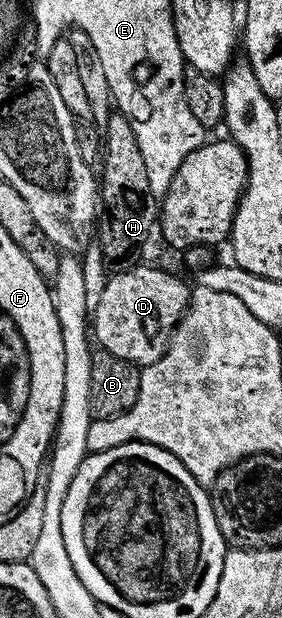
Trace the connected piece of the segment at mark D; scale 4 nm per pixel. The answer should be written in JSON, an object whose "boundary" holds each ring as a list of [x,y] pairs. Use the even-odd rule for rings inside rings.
{"boundary":[[[141,266],[109,275],[98,306],[90,314],[90,328],[94,333],[95,343],[103,351],[114,354],[118,358],[126,358],[137,366],[153,364],[158,362],[158,358],[162,358],[162,354],[168,349],[168,340],[172,332],[180,323],[184,311],[188,309],[190,299],[189,285],[184,285],[174,273],[163,272],[156,267]]]}

